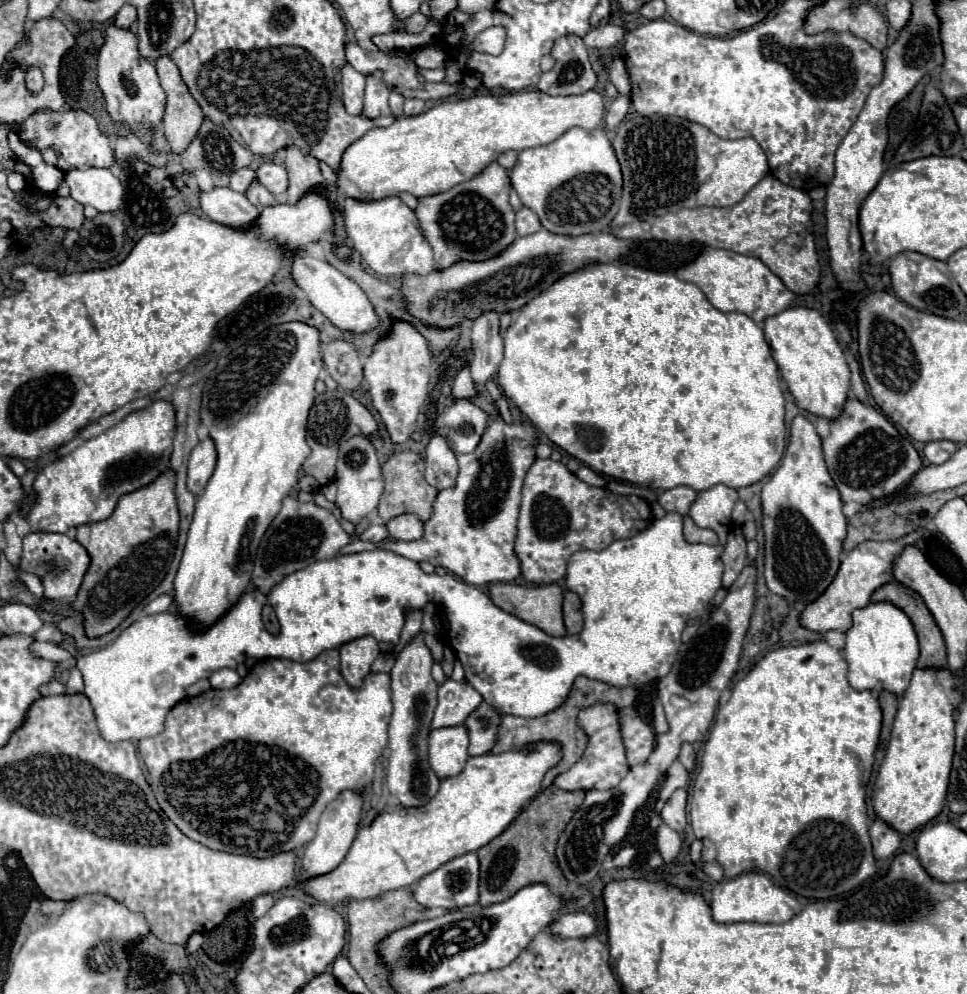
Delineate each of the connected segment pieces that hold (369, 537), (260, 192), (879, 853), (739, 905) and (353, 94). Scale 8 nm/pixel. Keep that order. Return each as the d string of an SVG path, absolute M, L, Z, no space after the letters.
M380 524L380 526L370 526L366 532L360 534L360 538L366 540L366 542L372 542L372 544L380 544L382 540L388 538L388 532L386 532L386 526L384 526L384 524Z
M254 180L254 184L250 184L250 188L246 190L246 198L248 198L256 208L264 208L264 206L278 204L276 196L272 196L262 184L258 184L258 180Z
M874 820L870 826L870 838L872 838L872 848L874 848L874 858L890 858L896 854L900 846L900 834L884 824L882 820Z
M746 872L730 880L722 880L712 890L712 918L722 924L732 922L768 922L782 924L800 912L800 904L794 893L774 884L770 877L760 872Z
M344 64L340 68L342 74L342 94L344 94L344 106L346 112L352 116L358 116L362 112L362 104L364 104L364 74L360 74L358 70L354 70L350 64Z

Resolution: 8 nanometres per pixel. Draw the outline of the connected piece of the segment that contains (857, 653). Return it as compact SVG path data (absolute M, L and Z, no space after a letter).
M876 602L866 608L856 610L854 624L846 632L846 648L844 658L848 662L848 678L854 690L870 690L870 692L892 692L902 696L910 684L912 672L918 662L918 638L914 636L914 626L908 616L894 608L894 604Z

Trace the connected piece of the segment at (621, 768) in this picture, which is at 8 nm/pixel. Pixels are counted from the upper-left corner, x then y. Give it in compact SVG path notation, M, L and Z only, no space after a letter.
M594 704L580 712L578 722L586 730L590 742L588 742L582 758L570 770L558 774L554 784L562 790L590 790L590 788L608 790L608 788L614 788L630 770L630 766L626 762L622 738L620 738L618 710L612 704Z

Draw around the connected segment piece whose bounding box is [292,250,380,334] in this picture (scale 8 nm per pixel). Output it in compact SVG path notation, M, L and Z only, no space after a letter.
M302 250L292 264L292 276L296 280L296 286L302 288L306 292L306 296L310 298L310 302L340 330L350 330L356 334L364 334L370 330L376 330L380 326L380 318L374 312L368 296L364 294L364 290L350 280L348 276L344 276L342 272L338 272L332 264L324 262L324 260L316 260L312 258L306 250Z

